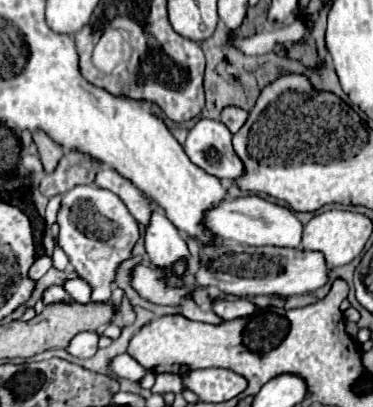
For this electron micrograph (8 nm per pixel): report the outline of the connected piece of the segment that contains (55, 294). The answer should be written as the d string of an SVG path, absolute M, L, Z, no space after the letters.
M50 286L50 288L46 288L42 300L44 300L44 304L52 304L52 302L66 302L70 298L62 286Z

